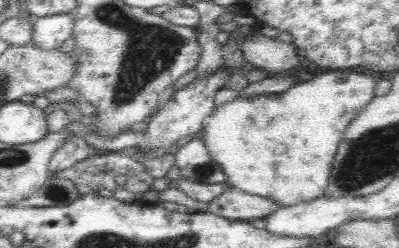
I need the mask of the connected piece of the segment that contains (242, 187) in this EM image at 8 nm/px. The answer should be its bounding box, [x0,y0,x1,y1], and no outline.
[203,70,379,206]

